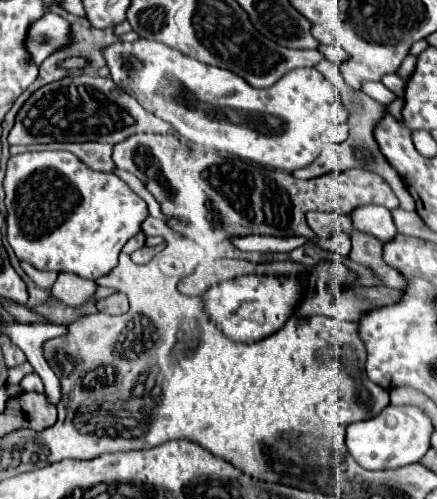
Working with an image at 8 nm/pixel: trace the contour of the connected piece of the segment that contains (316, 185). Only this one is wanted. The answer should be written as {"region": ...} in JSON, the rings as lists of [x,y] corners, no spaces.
{"region":[[[172,126],[171,130],[164,134],[145,132],[132,134],[124,142],[114,144],[112,158],[120,170],[134,174],[138,180],[146,184],[146,188],[152,192],[152,196],[156,198],[156,202],[160,204],[162,212],[168,218],[178,218],[180,214],[180,220],[182,220],[182,206],[184,206],[184,212],[188,206],[186,224],[196,224],[200,216],[204,216],[204,220],[212,220],[214,230],[216,230],[216,242],[224,242],[224,240],[240,238],[240,236],[252,236],[252,234],[306,236],[308,240],[314,240],[314,234],[308,228],[306,218],[304,218],[308,210],[332,210],[332,212],[346,214],[364,204],[380,204],[380,206],[386,206],[388,210],[398,208],[398,198],[392,194],[390,186],[378,174],[370,170],[350,168],[350,170],[336,172],[336,174],[322,174],[318,178],[298,180],[290,172],[254,166],[240,158],[230,157],[226,152],[218,152],[207,146],[194,144],[174,132]]]}

